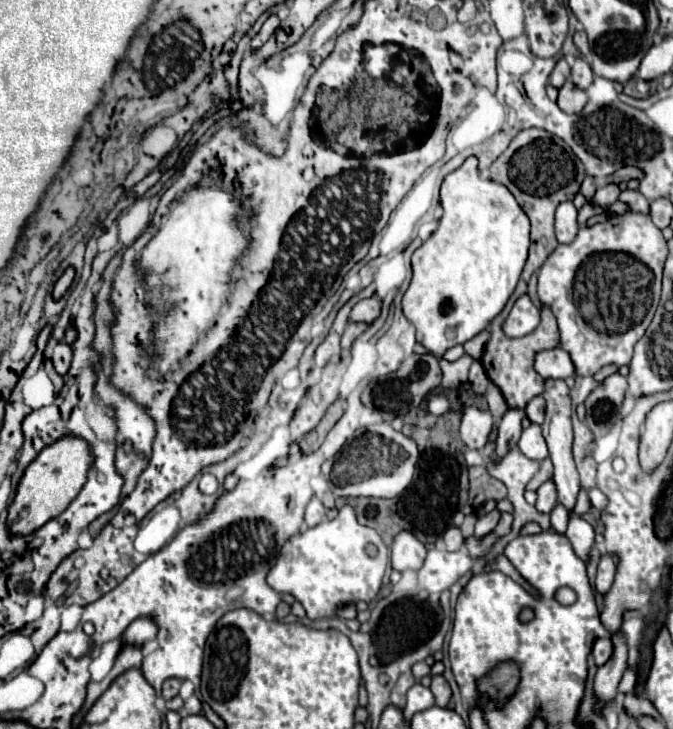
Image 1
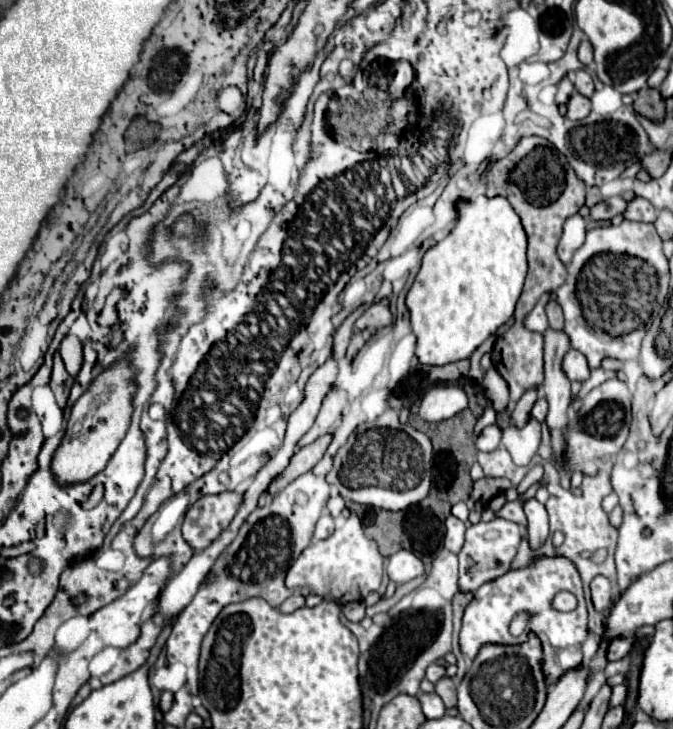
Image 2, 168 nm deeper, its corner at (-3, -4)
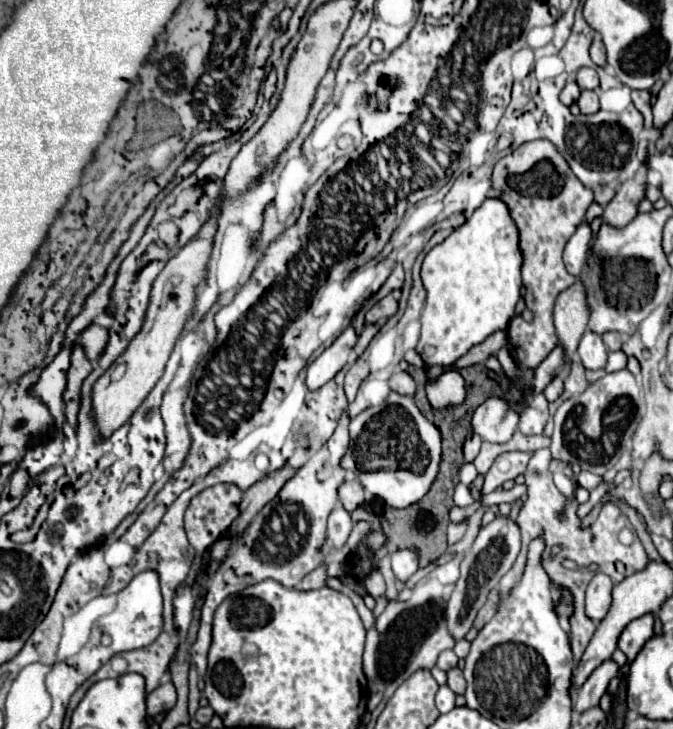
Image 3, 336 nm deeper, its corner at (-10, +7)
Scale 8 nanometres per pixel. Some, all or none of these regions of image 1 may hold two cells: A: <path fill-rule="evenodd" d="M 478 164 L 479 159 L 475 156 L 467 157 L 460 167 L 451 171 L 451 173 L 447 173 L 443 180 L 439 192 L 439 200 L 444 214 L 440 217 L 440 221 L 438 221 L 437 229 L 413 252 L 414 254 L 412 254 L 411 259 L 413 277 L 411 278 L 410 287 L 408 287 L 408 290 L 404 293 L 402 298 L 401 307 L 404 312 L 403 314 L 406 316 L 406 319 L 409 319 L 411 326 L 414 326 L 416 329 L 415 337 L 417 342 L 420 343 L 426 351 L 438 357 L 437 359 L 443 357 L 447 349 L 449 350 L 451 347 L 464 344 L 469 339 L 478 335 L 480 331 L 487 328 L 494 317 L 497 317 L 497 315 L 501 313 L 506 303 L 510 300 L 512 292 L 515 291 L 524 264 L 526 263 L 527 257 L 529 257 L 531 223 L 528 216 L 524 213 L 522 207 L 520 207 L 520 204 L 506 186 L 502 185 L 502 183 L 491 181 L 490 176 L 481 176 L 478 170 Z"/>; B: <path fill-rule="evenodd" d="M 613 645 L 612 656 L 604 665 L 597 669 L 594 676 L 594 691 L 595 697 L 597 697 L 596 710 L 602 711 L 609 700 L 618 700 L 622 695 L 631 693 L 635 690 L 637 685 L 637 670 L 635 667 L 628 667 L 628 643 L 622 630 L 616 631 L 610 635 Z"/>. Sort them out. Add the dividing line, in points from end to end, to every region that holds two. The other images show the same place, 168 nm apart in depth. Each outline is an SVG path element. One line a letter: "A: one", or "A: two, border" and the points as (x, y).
A: one
B: two, border (627, 666), (617, 686), (620, 696)

